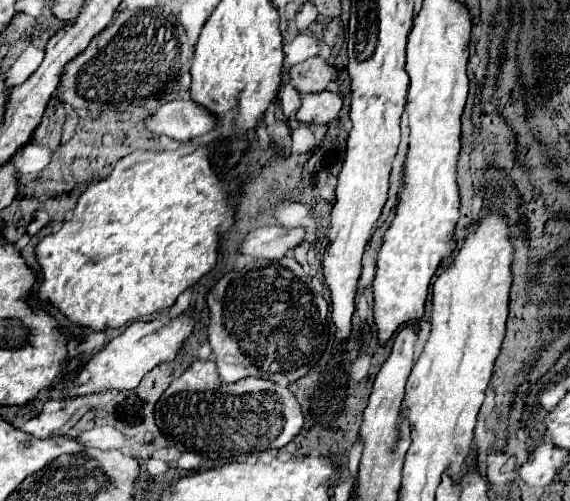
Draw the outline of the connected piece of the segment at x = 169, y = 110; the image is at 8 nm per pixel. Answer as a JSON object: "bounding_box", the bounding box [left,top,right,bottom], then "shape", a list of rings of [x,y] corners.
{"bounding_box":[146,101,218,141],"shape":[[[170,101],[162,105],[148,121],[146,127],[156,135],[168,135],[176,141],[188,141],[216,129],[218,117],[206,107],[186,101]]]}

